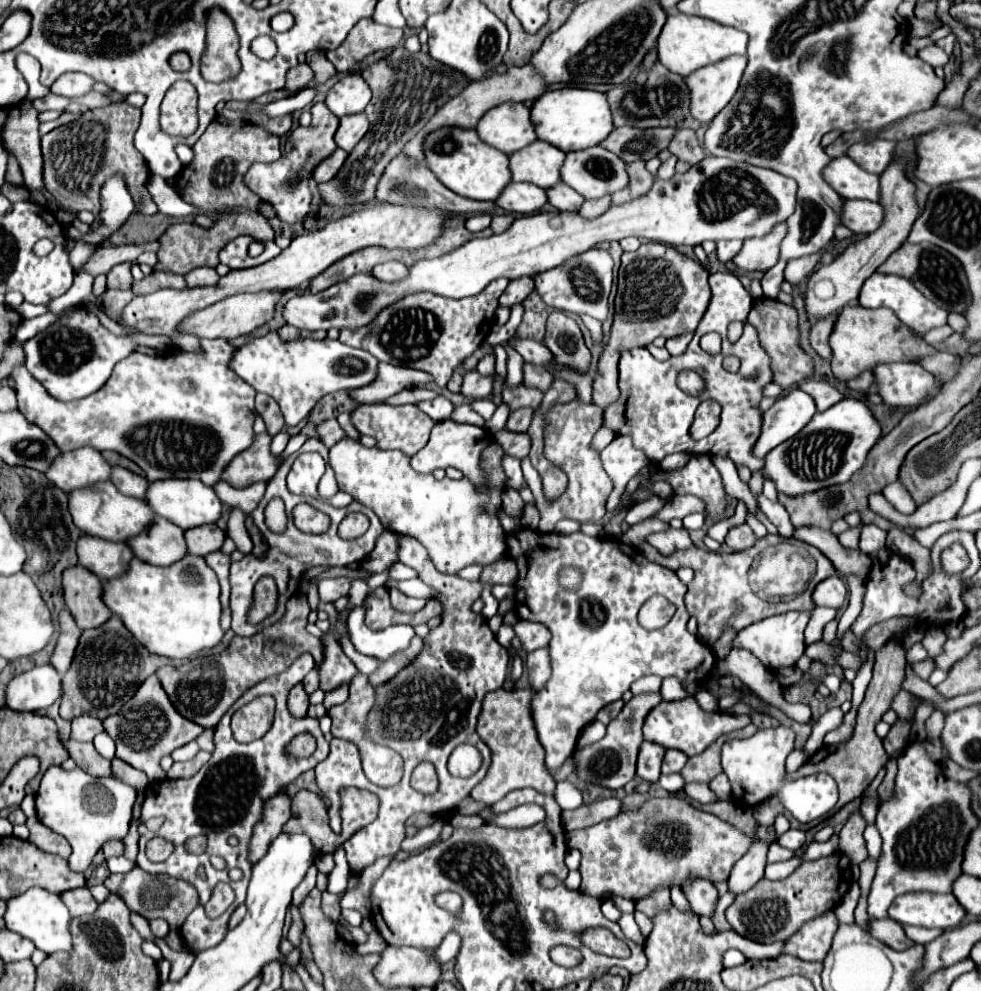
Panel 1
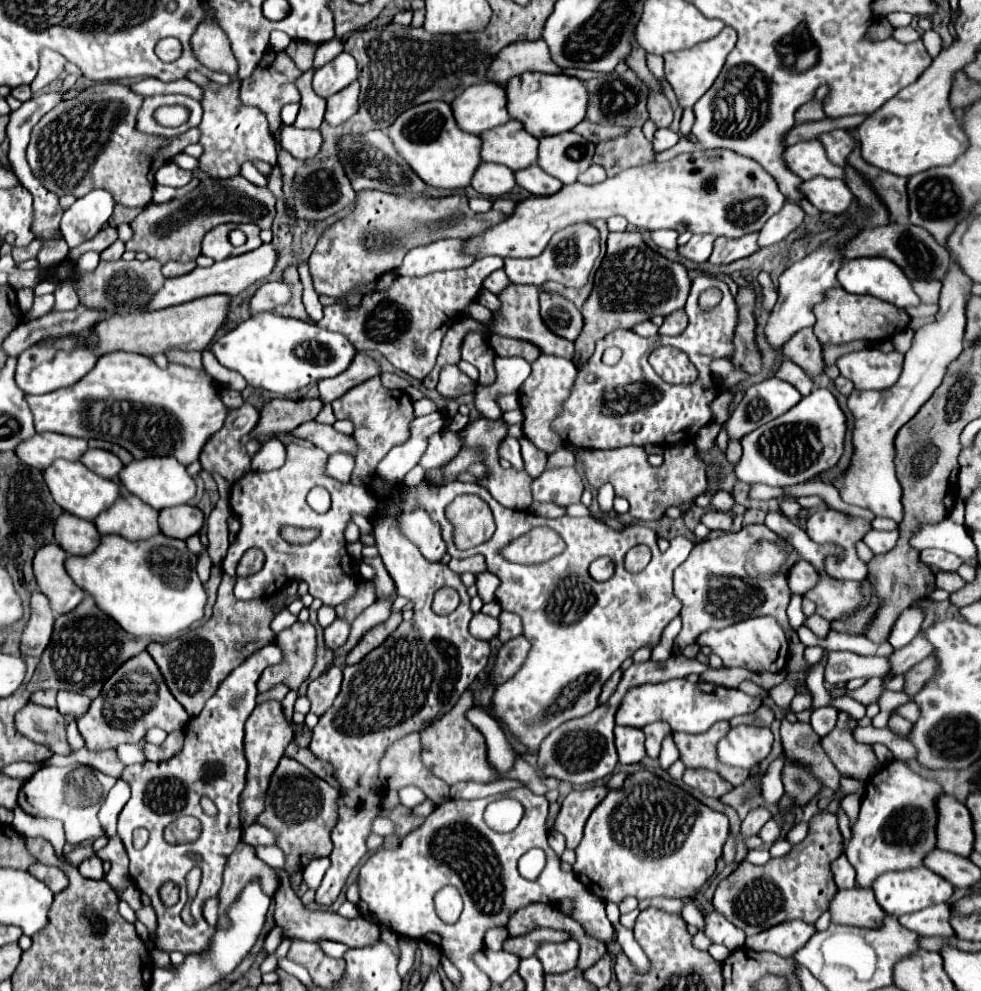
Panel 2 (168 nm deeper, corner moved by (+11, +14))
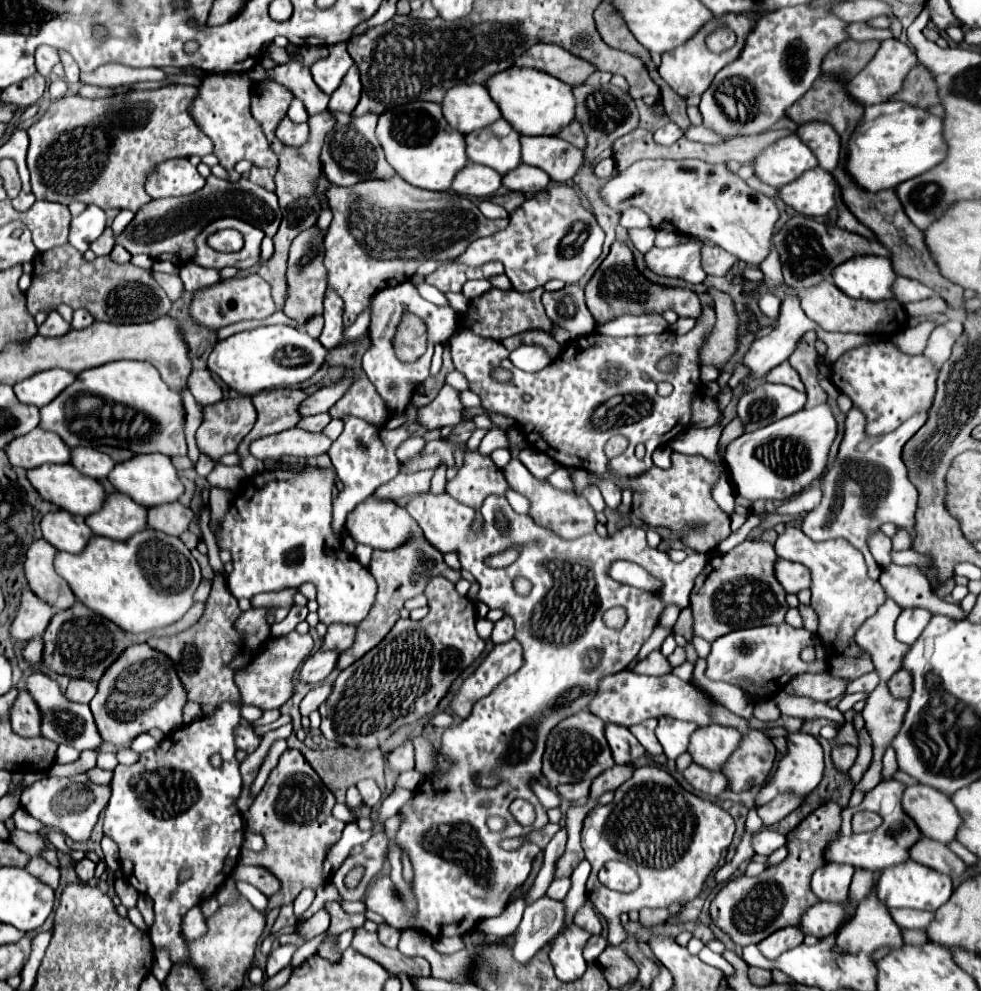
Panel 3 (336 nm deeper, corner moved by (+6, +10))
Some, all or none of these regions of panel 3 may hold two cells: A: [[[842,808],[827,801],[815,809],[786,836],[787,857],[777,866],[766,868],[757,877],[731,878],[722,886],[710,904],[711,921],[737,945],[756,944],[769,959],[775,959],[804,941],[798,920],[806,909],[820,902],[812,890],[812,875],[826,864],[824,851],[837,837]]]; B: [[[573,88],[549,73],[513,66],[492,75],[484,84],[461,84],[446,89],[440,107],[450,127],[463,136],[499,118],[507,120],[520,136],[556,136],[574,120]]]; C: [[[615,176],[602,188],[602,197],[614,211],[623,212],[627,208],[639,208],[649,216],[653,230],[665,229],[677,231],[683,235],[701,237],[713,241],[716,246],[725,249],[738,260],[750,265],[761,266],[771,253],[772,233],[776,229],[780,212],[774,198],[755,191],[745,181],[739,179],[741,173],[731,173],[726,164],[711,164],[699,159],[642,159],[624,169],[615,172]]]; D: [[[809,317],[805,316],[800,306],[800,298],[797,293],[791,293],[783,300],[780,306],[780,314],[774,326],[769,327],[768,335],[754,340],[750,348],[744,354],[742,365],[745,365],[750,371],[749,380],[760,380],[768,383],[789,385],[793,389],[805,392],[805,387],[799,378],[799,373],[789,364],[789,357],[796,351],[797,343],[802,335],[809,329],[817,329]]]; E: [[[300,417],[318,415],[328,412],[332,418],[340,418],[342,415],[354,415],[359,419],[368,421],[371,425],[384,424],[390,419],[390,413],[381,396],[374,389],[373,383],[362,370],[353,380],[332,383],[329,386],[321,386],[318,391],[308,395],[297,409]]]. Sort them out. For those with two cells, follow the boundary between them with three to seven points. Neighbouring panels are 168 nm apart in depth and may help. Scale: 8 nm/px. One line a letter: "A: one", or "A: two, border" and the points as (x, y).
A: two, border (797, 926), (787, 925), (779, 928), (756, 944)
B: two, border (484, 84), (484, 88), (499, 109), (502, 117)
C: one
D: two, border (788, 360), (785, 359), (775, 366), (764, 379)
E: two, border (352, 380), (341, 396), (328, 411)

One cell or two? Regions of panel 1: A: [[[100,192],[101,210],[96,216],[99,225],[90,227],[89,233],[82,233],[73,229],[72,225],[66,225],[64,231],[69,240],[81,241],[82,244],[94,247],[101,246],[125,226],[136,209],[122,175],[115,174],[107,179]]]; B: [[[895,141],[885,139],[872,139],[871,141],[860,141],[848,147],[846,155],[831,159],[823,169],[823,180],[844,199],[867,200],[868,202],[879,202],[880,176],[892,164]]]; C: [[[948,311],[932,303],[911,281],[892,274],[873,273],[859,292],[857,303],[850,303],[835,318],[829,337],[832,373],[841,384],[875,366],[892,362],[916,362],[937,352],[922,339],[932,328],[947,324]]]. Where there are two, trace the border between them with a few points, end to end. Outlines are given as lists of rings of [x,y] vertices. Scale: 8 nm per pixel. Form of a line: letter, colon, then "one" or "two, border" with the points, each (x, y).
A: one
B: two, border (846, 153), (868, 172), (880, 175)
C: two, border (857, 303), (869, 308), (886, 306), (913, 332), (921, 337)

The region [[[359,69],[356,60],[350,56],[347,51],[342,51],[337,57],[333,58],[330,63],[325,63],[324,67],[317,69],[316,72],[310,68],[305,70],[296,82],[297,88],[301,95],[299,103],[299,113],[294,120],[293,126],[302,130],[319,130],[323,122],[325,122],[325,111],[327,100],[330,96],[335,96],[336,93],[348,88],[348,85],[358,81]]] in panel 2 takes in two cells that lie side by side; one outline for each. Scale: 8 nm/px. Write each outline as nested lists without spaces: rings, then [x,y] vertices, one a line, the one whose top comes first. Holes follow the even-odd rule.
[[[342,51],[330,63],[317,69],[313,75],[314,92],[324,100],[348,88],[348,85],[358,81],[359,69],[356,60],[347,51]]]
[[[310,68],[310,70],[305,70],[303,75],[295,81],[301,95],[299,113],[293,123],[297,129],[319,130],[322,123],[325,122],[327,100],[314,92],[313,75],[314,70]]]

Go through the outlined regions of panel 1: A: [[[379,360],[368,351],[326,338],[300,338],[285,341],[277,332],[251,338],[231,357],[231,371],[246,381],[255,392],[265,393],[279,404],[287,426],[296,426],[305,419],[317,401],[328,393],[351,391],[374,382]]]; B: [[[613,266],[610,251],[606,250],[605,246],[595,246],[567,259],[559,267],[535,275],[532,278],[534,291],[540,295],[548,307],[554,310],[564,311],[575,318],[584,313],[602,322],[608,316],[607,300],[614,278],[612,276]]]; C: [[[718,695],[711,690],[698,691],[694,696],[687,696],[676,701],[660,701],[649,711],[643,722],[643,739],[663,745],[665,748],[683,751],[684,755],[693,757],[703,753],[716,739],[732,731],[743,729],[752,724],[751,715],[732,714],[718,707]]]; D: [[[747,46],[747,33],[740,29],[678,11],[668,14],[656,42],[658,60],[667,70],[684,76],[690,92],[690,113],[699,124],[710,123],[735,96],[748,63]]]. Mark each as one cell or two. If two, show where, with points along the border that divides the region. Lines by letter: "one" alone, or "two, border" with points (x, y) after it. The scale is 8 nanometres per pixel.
A: one
B: one
C: two, border (694, 695), (698, 704), (705, 710), (720, 709)
D: two, border (745, 55), (732, 54), (709, 65), (701, 66), (684, 76)

